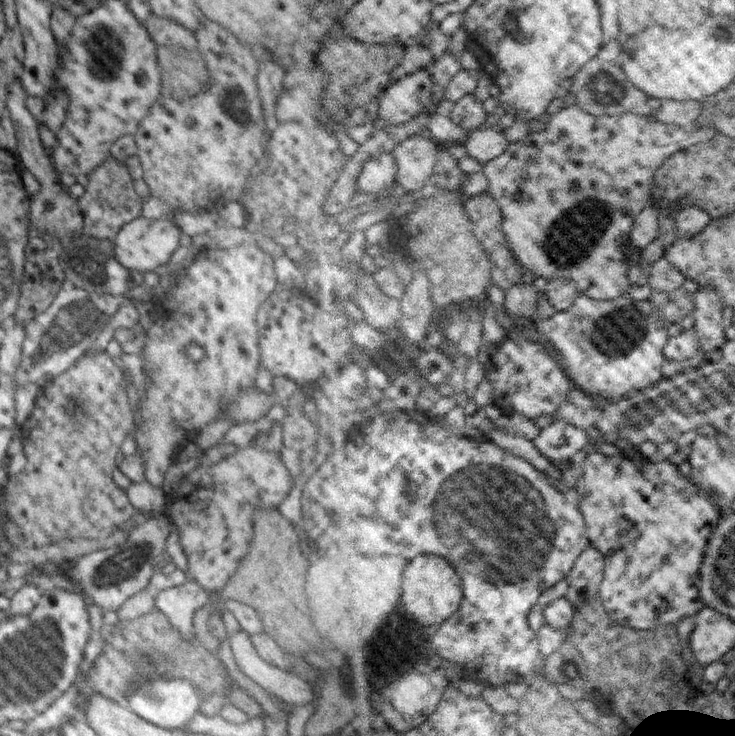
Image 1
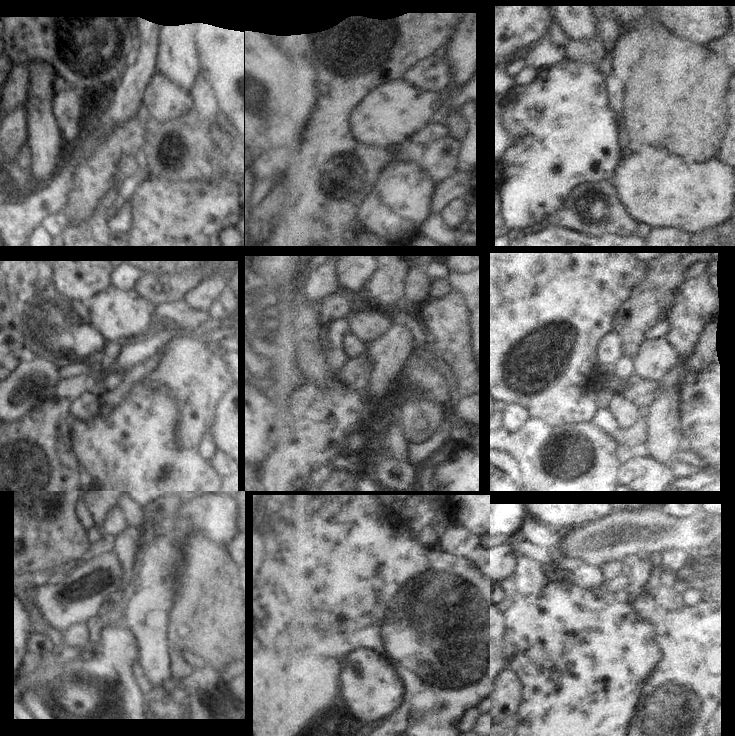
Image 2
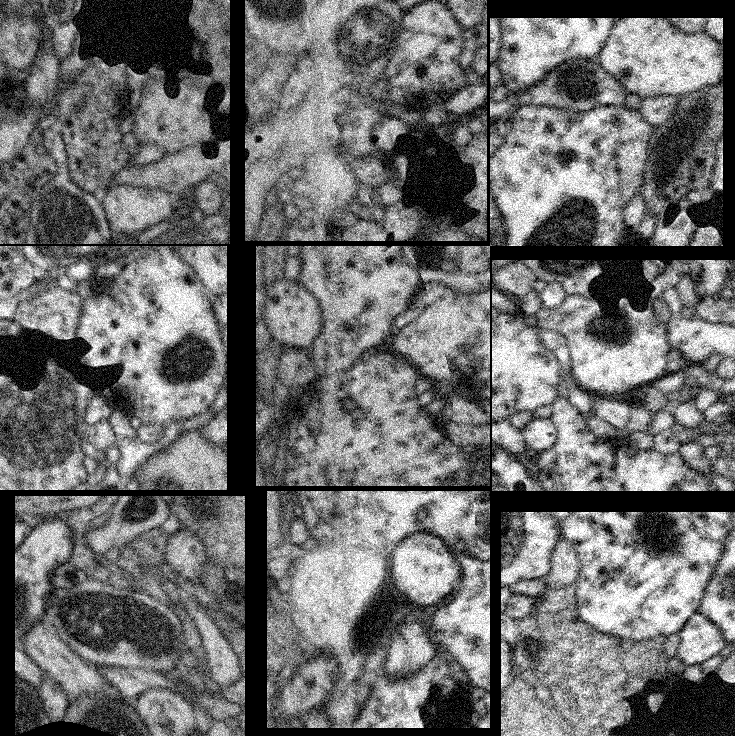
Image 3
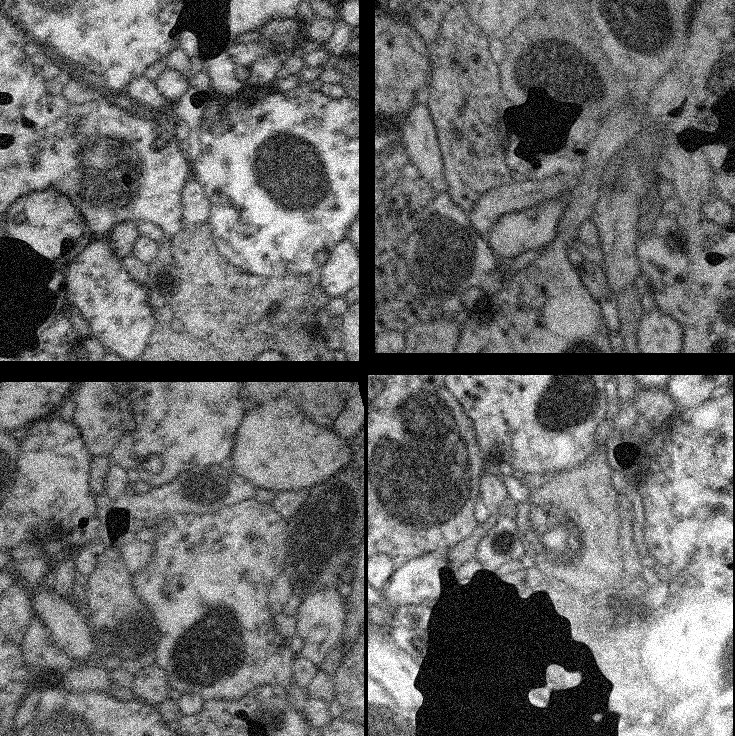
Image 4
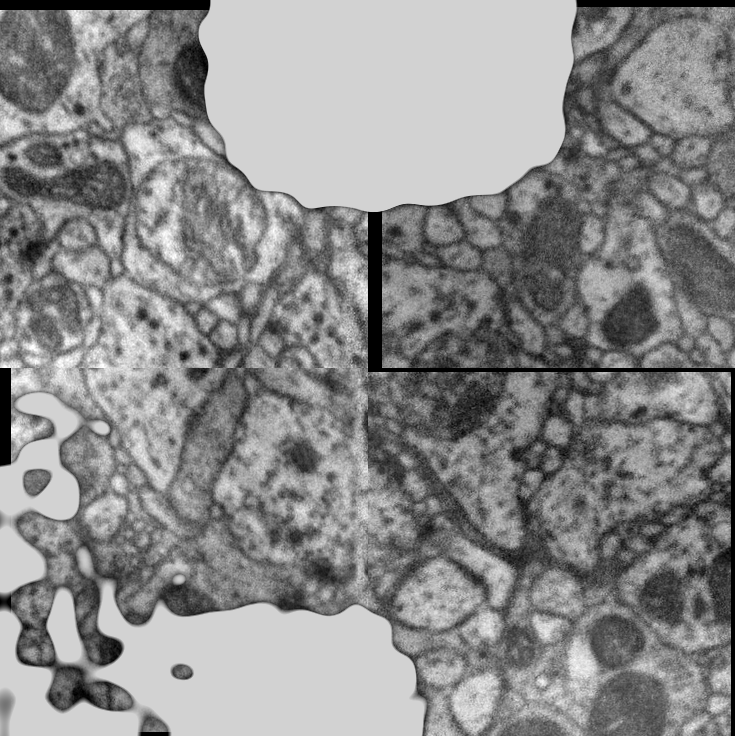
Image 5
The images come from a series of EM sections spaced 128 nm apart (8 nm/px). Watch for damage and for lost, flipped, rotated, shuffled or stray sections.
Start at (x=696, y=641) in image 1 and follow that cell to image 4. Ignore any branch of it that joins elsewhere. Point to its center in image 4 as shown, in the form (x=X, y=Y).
(x=345, y=270)

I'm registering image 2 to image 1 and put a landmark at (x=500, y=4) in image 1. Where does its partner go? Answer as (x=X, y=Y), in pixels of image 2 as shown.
(x=514, y=115)

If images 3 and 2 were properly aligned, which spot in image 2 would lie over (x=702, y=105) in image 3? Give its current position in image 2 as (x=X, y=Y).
(x=706, y=235)

